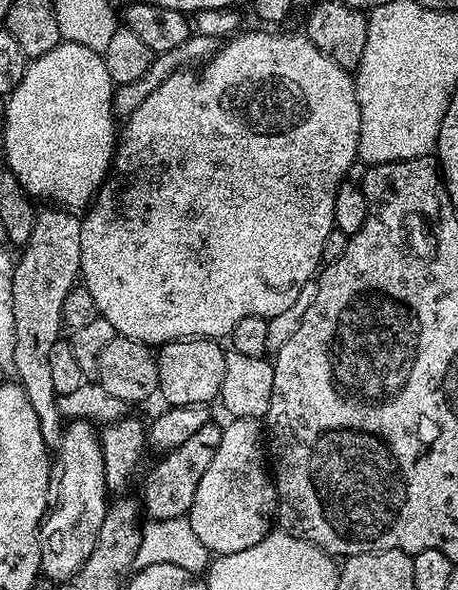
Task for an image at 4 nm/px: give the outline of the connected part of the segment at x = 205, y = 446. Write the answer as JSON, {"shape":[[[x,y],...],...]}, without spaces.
{"shape":[[[212,421],[205,425],[205,429],[197,429],[185,445],[166,452],[163,459],[147,475],[143,483],[142,506],[152,520],[169,518],[184,518],[193,505],[193,497],[197,497],[197,485],[201,485],[201,476],[205,469],[209,469],[209,461],[213,461],[213,453],[217,453],[217,445],[221,445],[223,427]]]}

